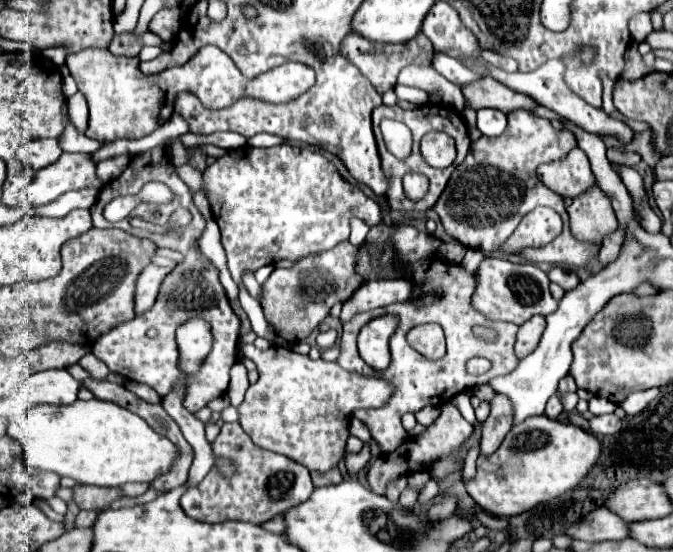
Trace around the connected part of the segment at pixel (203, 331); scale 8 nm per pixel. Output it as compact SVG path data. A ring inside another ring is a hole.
M197 316L181 324L177 328L177 346L179 346L181 372L195 374L213 346L213 334L211 334L209 322Z

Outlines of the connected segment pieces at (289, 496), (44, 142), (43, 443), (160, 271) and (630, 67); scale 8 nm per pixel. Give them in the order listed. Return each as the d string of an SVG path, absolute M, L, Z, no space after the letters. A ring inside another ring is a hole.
M239 422L223 424L213 448L217 456L225 456L237 462L237 474L233 478L221 478L221 474L217 474L217 468L213 468L205 476L205 482L199 484L199 488L187 490L183 494L181 506L185 514L195 520L211 524L223 520L245 520L253 524L265 524L275 514L299 506L313 492L311 476L305 466L289 460L287 456L255 446Z
M33 138L19 146L15 158L21 164L29 164L35 170L41 170L61 156L61 148L57 144L57 138Z
M77 400L69 406L35 404L29 408L29 438L23 440L25 466L33 470L47 470L59 476L69 476L79 484L91 486L123 486L127 482L153 482L171 470L173 460L179 456L177 446L157 434L143 418L137 414L103 400Z
M149 264L141 272L141 278L137 280L137 314L147 312L155 304L157 292L169 272L171 272L171 268L161 268L155 264Z
M633 42L627 52L625 52L625 68L621 78L643 78L645 74L649 74L649 68L643 62L643 56L637 50L637 44Z

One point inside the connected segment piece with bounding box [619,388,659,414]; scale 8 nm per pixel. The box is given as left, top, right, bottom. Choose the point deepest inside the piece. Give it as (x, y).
(634, 403)

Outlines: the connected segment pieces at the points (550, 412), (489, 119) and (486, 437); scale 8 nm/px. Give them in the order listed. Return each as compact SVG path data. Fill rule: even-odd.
M551 396L551 400L547 402L547 408L545 408L545 416L551 418L551 420L557 420L557 416L563 412L563 406L561 406L561 400L559 396Z
M493 108L477 110L477 128L485 136L501 136L507 128L507 116L501 110L493 110Z
M497 394L491 400L491 414L483 422L483 440L481 440L481 456L491 456L497 450L511 430L511 406L503 394Z

